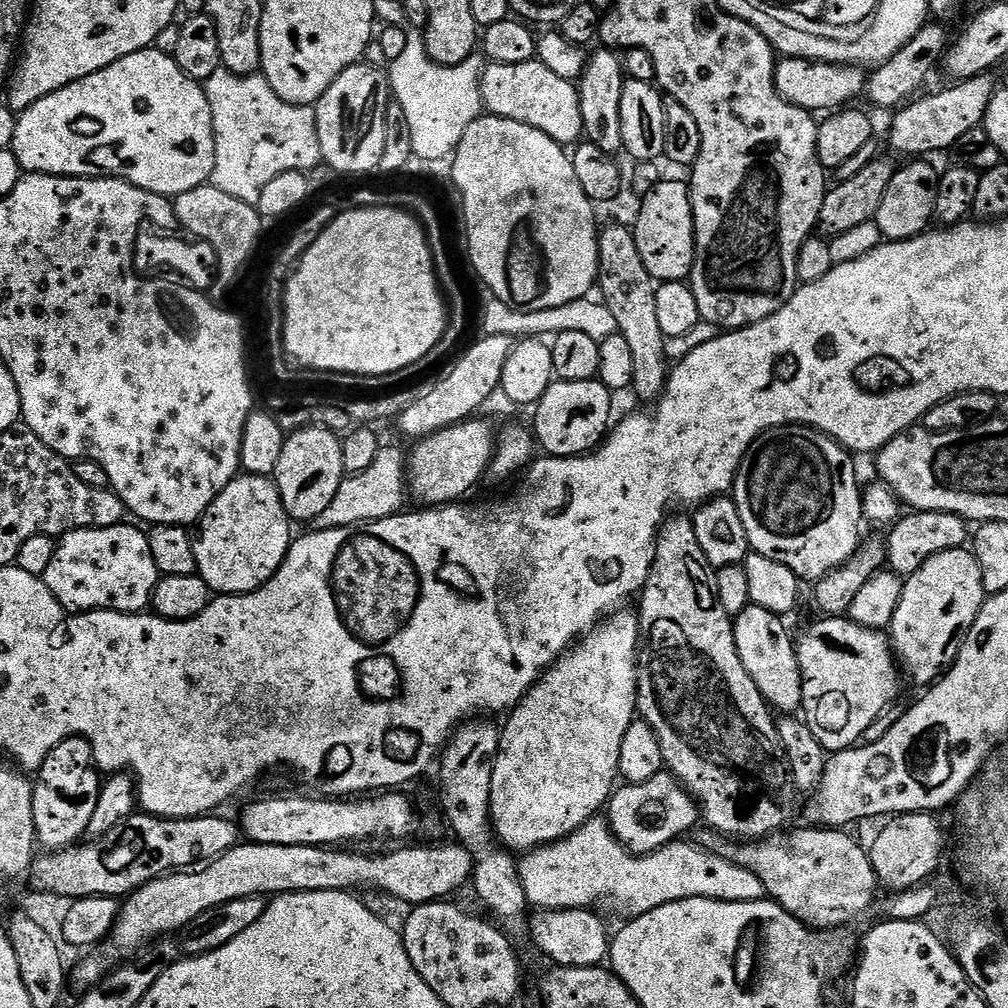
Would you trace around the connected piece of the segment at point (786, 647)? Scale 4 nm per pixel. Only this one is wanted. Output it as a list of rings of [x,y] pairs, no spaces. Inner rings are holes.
[[[749,603],[734,617],[732,629],[734,642],[738,646],[738,658],[742,658],[746,674],[754,678],[754,686],[758,686],[769,708],[780,714],[796,714],[802,708],[802,674],[794,636],[788,633],[784,624],[787,623],[770,610],[762,610],[762,606]]]

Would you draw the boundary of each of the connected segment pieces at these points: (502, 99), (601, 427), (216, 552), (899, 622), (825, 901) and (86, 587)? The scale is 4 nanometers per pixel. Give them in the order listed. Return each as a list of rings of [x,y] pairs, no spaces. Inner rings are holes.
[[[533,58],[517,64],[489,63],[480,79],[480,93],[484,99],[484,108],[491,115],[501,116],[514,122],[522,122],[526,126],[534,126],[534,130],[542,130],[542,134],[554,138],[554,142],[572,146],[584,136],[579,87],[571,80],[558,78],[558,74],[554,74],[554,70],[542,66],[540,60]]]
[[[599,379],[586,382],[556,380],[534,408],[537,445],[549,456],[582,456],[593,451],[605,439],[613,423],[612,400],[613,393]]]
[[[237,475],[195,525],[192,545],[197,573],[209,590],[222,596],[258,590],[282,566],[294,539],[292,527],[275,479]]]
[[[967,547],[934,554],[926,566],[907,577],[890,629],[890,643],[903,675],[923,686],[935,684],[956,661],[958,650],[966,634],[970,634],[970,626],[978,618],[985,599],[978,558]]]
[[[807,826],[808,828],[800,828],[797,832],[792,832],[793,830],[785,831],[783,834],[773,834],[767,838],[761,838],[755,842],[733,842],[729,837],[714,832],[711,830],[704,830],[701,834],[700,840],[698,839],[699,847],[704,848],[707,852],[713,852],[718,854],[722,858],[726,858],[730,862],[734,862],[738,866],[742,866],[746,870],[750,870],[754,874],[758,874],[759,880],[762,881],[762,886],[764,887],[765,893],[771,899],[775,900],[777,904],[781,904],[782,907],[787,910],[794,918],[798,918],[807,927],[813,930],[824,930],[820,928],[840,928],[843,924],[848,924],[851,920],[856,920],[872,903],[876,900],[876,888],[878,889],[878,881],[876,879],[876,872],[872,868],[872,857],[870,855],[869,849],[864,848],[851,836],[851,831],[848,830],[837,830],[834,828],[826,828],[823,826]]]
[[[131,523],[115,524],[109,528],[79,528],[59,537],[54,558],[43,574],[45,586],[58,598],[69,612],[131,612],[140,614],[152,603],[152,591],[160,580],[158,566],[154,566],[154,554],[150,554],[148,532],[131,528]]]

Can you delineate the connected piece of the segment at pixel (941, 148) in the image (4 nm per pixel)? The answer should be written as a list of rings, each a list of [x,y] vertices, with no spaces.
[[[985,74],[961,80],[953,83],[951,85],[953,88],[944,88],[933,96],[921,95],[903,105],[893,115],[897,116],[893,118],[892,129],[888,132],[888,140],[893,148],[891,151],[908,156],[904,158],[928,158],[931,157],[931,152],[944,152],[947,148],[955,149],[960,143],[962,134],[970,134],[970,130],[983,125],[992,95],[998,91],[998,84],[995,84],[990,77],[991,75]]]

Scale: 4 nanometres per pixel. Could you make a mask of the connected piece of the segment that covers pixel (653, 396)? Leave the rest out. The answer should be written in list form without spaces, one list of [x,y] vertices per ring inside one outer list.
[[[612,224],[609,228],[599,229],[600,241],[600,274],[598,277],[598,292],[602,303],[614,314],[618,321],[619,333],[626,338],[634,357],[634,378],[630,389],[640,400],[655,402],[664,393],[668,385],[670,363],[664,353],[666,338],[662,334],[662,326],[658,326],[656,307],[657,281],[646,270],[646,262],[642,262],[642,254],[638,254],[638,242],[635,231],[624,224]]]

